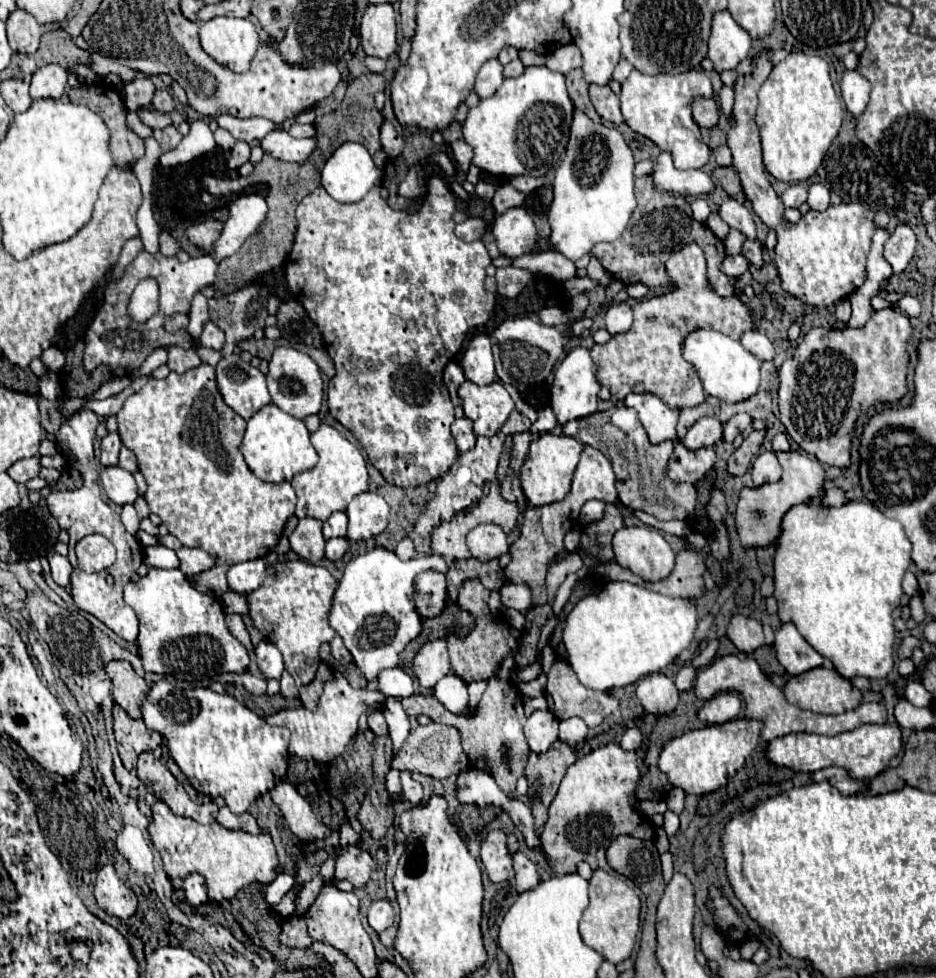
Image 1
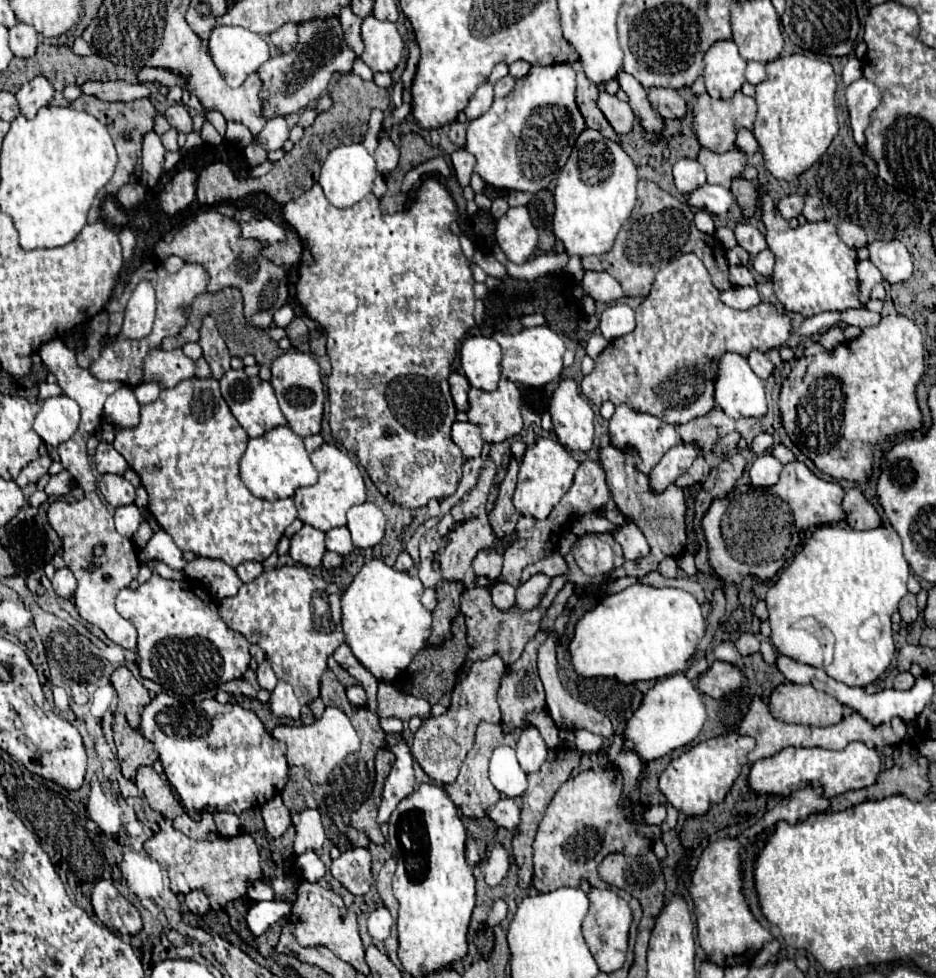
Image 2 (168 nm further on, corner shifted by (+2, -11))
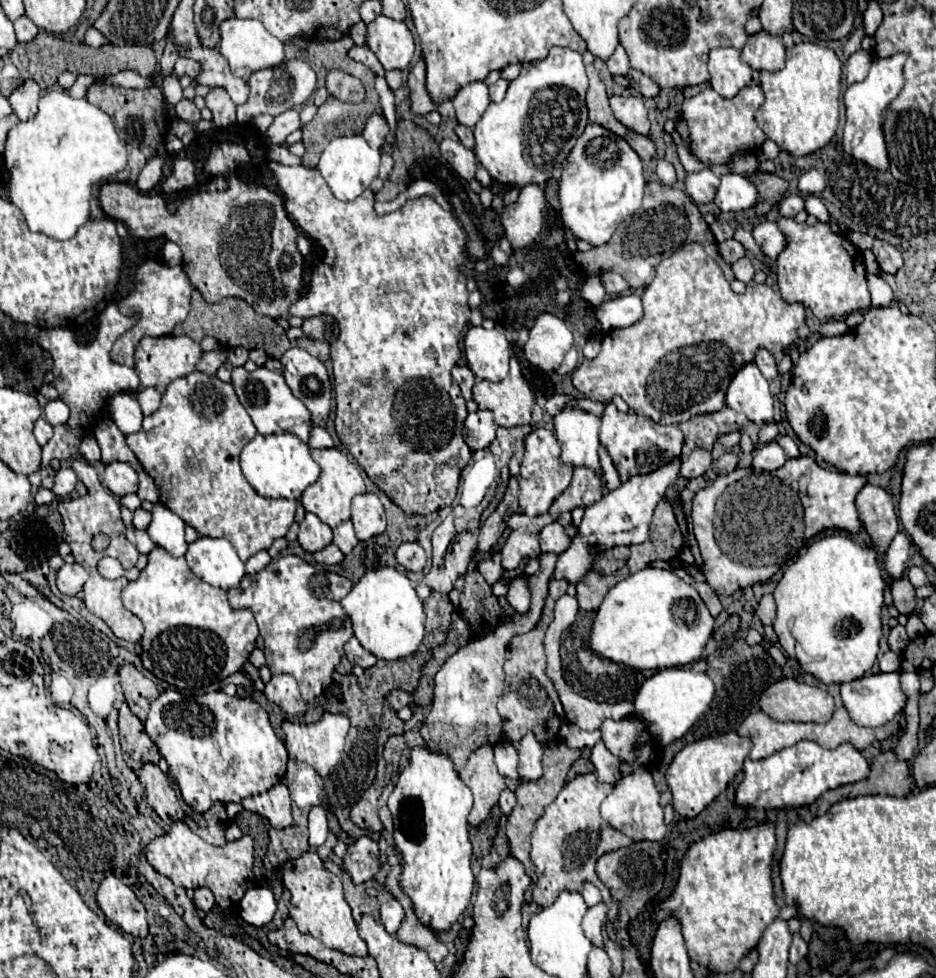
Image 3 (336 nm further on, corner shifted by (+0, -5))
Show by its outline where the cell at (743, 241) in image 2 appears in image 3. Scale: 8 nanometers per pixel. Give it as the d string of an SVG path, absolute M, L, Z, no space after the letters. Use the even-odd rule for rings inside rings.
M760 223L758 227L754 227L752 235L756 237L756 243L764 249L764 253L768 253L768 257L772 259L776 259L786 247L786 235L778 229L776 223Z

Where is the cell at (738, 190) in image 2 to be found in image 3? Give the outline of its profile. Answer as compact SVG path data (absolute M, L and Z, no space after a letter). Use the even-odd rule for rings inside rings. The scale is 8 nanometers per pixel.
M762 171L750 175L750 179L754 179L756 187L760 189L760 203L756 205L756 213L766 215L786 195L788 181L780 179L774 173L762 173Z

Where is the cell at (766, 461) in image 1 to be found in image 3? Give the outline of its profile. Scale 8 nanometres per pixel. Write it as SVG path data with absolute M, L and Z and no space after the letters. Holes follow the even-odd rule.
M776 441L766 443L766 445L762 445L762 447L758 447L754 451L754 463L752 463L752 467L756 471L776 471L784 463L786 463L784 449Z

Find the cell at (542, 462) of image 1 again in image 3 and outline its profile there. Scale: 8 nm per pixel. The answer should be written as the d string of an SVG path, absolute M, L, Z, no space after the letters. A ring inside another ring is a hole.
M534 429L524 439L526 451L522 457L522 469L520 469L520 507L526 515L536 517L542 513L548 513L552 501L570 485L572 479L572 465L562 465L558 461L560 457L560 445L556 441L556 435L546 429Z

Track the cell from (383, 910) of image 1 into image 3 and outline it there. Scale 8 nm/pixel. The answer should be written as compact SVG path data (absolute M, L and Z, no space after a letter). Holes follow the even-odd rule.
M390 899L380 907L380 921L386 927L386 931L392 933L392 935L396 935L396 931L400 929L404 917L406 917L406 913L404 913L402 905L396 899Z

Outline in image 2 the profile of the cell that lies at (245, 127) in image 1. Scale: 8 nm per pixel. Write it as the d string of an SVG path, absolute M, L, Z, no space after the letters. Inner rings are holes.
M274 117L266 123L266 127L254 137L254 141L266 149L267 152L274 151L274 149L282 149L284 141L288 139L288 127L284 117Z

